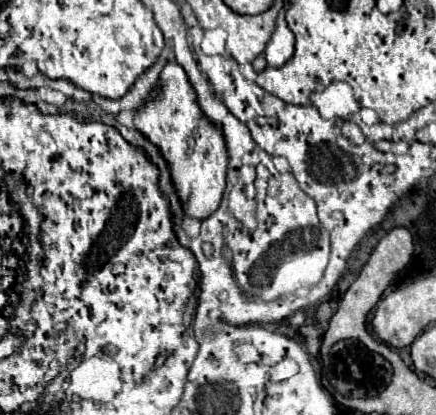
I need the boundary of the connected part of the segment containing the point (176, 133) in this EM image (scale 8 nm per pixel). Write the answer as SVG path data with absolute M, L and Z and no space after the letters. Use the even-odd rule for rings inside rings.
M169 60L159 72L159 92L149 96L145 104L133 112L135 128L145 134L153 144L159 146L165 160L169 162L173 184L183 202L183 210L191 218L207 218L219 208L221 196L225 192L225 174L227 174L227 146L221 126L213 124L199 108L197 94L185 74L185 70ZM191 140L195 142L193 152L187 152Z

